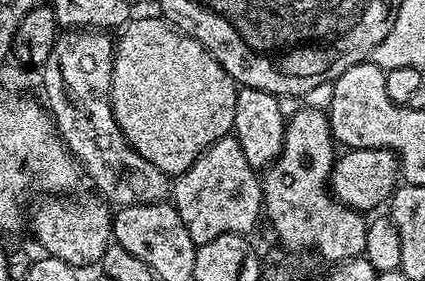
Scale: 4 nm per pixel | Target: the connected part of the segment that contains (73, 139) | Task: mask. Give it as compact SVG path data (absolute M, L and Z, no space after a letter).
M106 30L63 31L52 46L52 54L48 54L48 62L41 66L41 95L54 118L58 135L78 161L81 171L90 175L101 199L114 206L160 204L171 195L171 181L165 172L152 166L148 158L136 154L112 114L110 91L115 43L115 37Z

